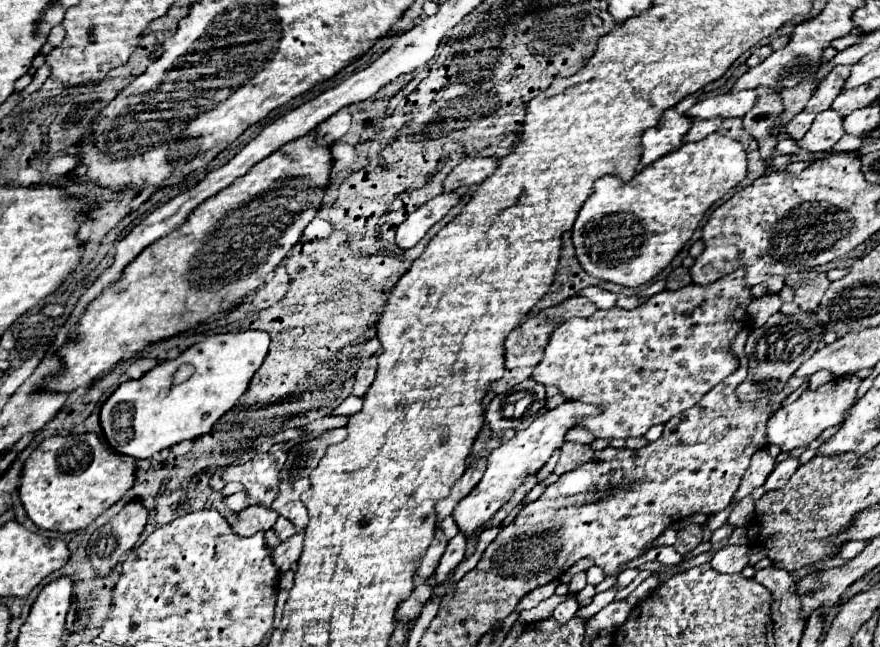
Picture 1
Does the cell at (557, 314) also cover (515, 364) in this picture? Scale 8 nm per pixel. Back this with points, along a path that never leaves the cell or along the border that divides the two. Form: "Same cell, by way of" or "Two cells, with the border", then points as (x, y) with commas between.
Same cell, by way of (537, 331), (529, 334), (531, 346), (523, 359)

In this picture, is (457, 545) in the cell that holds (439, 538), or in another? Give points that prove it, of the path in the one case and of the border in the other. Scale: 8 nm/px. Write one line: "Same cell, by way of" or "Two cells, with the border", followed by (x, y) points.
Two cells, with the border (427, 580), (430, 579), (436, 573), (438, 564), (440, 563), (440, 560), (442, 559), (444, 552), (446, 551), (449, 541)

